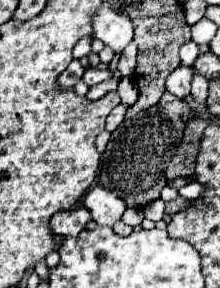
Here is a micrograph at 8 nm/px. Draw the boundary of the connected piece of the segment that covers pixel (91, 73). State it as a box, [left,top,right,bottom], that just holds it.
[83,68,111,86]

